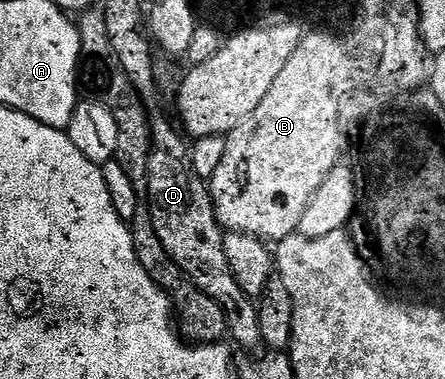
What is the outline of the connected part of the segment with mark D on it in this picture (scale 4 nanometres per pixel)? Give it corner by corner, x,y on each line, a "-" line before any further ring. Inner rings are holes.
156,116
149,123
151,140
145,178
149,184
147,200
155,235
159,235
159,243
163,243
167,255
171,255
173,262
188,275
191,283
195,283
203,295
211,295
211,299
223,307
231,337
241,345
260,346
261,315
258,306
254,298
247,296
243,287
239,287
235,271
231,271
227,263
227,251
223,251
225,233
217,221
213,195
206,181
195,175
189,154
190,142
183,136
182,130
174,125
167,118

